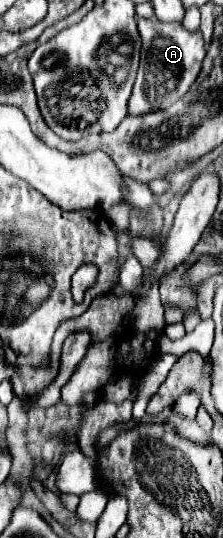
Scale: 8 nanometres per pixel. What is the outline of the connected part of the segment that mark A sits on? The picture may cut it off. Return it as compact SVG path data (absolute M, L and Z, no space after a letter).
M157 17L139 19L137 23L143 47L137 81L129 99L129 115L143 115L171 107L189 91L191 83L201 71L201 61L205 57L205 43L201 31L187 31L181 23L163 23L157 21Z

